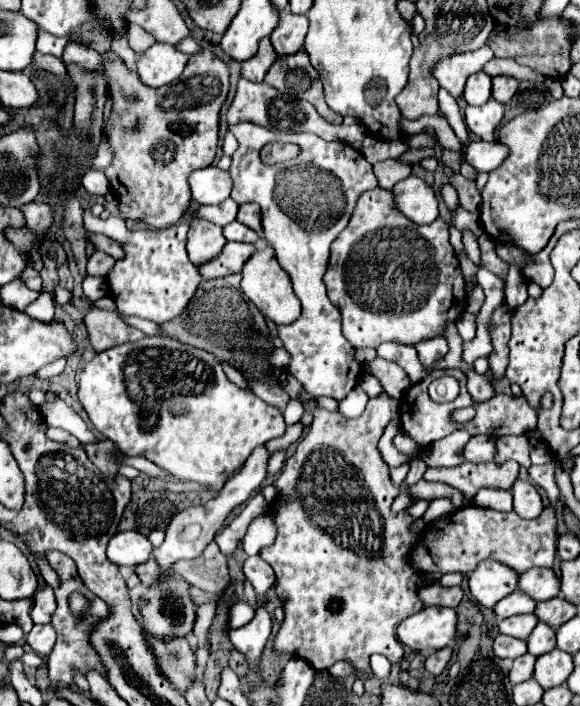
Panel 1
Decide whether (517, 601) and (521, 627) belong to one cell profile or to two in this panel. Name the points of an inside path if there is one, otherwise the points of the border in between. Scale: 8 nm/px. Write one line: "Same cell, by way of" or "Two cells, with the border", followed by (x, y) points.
Two cells, with the border (496, 620), (511, 618), (512, 616), (517, 616), (520, 614), (534, 613)

